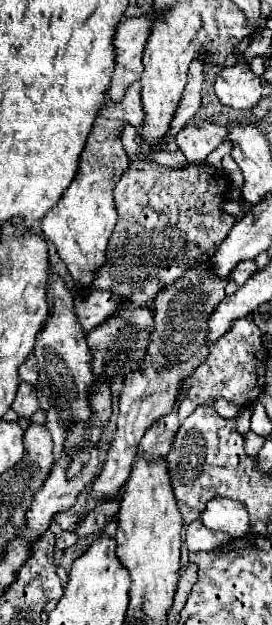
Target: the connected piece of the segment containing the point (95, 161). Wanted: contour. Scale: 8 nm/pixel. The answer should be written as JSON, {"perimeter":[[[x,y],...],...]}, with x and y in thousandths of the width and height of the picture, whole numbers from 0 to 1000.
{"perimeter":[[[386,187],[349,190],[305,235],[305,258],[290,261],[276,286],[239,302],[210,328],[151,354],[158,376],[210,395],[217,411],[246,424],[283,462],[327,462],[357,440],[357,430],[393,421],[393,386],[430,354],[415,302],[452,274],[474,267],[474,251],[460,248],[445,229],[445,206],[452,194]]]}

